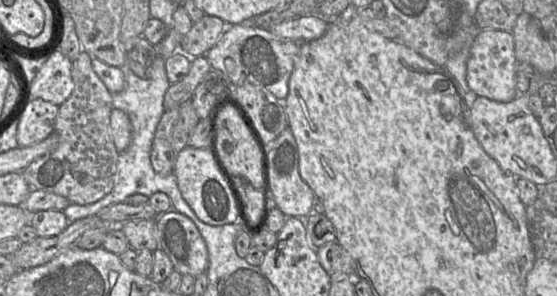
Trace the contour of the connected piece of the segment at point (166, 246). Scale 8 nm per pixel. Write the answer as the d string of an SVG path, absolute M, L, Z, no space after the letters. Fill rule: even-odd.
M170 209L156 218L158 246L182 275L198 276L208 268L208 250L197 226L186 215Z

